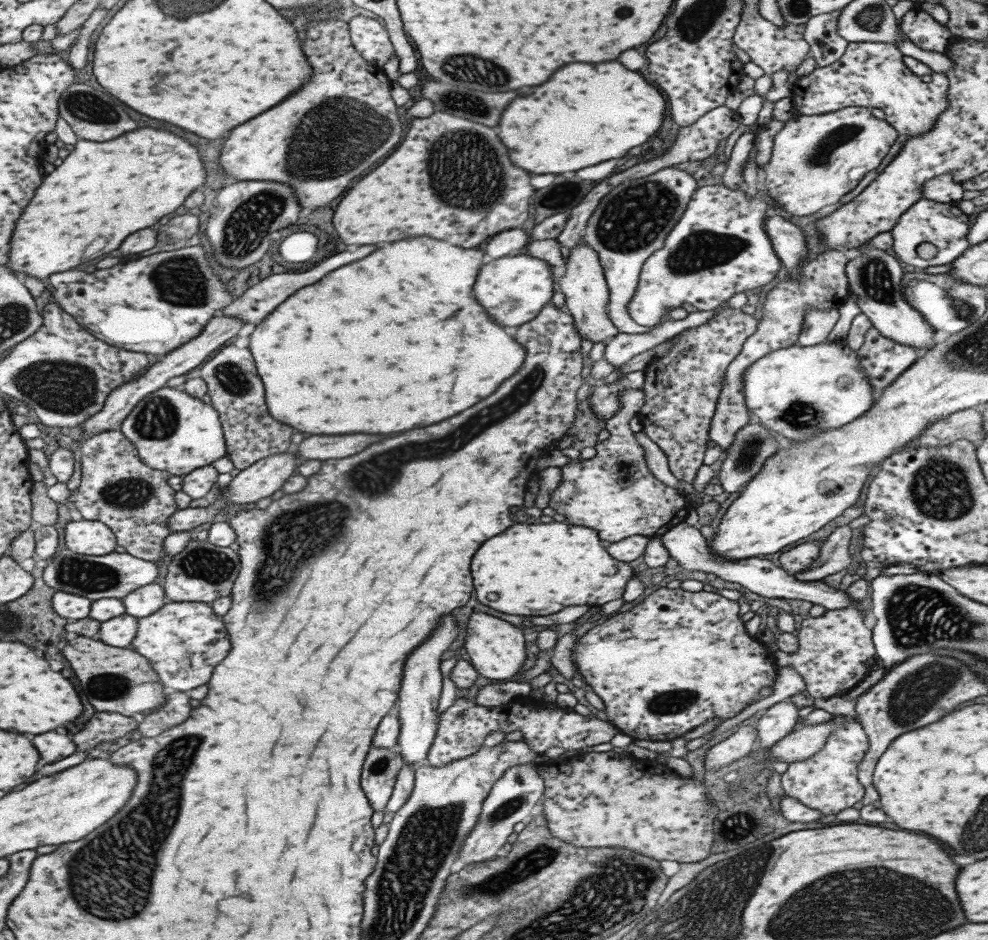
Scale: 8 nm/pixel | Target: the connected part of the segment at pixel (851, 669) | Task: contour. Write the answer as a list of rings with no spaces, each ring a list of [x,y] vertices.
[[[865,578],[858,579],[851,583],[845,591],[851,598],[852,604],[847,608],[838,608],[837,610],[826,610],[819,617],[806,617],[801,621],[799,630],[797,631],[797,650],[790,655],[783,651],[774,652],[774,669],[779,672],[784,666],[790,666],[801,676],[807,690],[807,695],[817,702],[823,701],[829,696],[840,696],[846,694],[855,684],[859,684],[869,673],[869,664],[867,658],[875,656],[874,646],[871,640],[872,629],[870,627],[870,619],[868,616],[870,598],[869,583]]]

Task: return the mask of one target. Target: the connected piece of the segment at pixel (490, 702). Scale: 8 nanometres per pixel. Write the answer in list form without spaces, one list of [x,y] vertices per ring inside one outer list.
[[[522,679],[489,683],[477,690],[473,701],[479,706],[496,707],[514,700],[515,697],[527,697],[530,690],[530,685]]]

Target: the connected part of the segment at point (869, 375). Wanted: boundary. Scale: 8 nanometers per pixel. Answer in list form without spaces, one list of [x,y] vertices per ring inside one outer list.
[[[871,327],[864,334],[863,345],[856,351],[858,365],[873,392],[883,390],[919,356],[917,348],[901,346],[893,341]]]

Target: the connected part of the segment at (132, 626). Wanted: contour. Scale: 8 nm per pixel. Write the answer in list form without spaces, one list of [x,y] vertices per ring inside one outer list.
[[[125,613],[107,622],[102,622],[97,637],[109,646],[130,648],[139,632],[138,620],[136,616]]]

